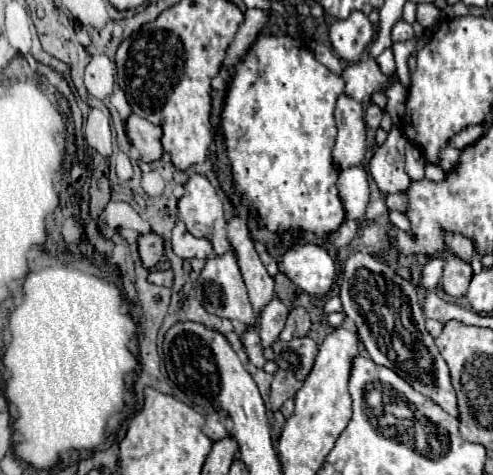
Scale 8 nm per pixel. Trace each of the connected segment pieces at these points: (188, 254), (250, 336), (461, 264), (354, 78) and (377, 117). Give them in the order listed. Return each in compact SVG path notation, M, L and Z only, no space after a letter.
M176 222L174 232L172 232L172 248L180 258L208 258L212 254L212 246L206 238L196 238L192 236L184 222Z
M244 332L242 336L242 342L244 342L244 348L246 348L246 354L250 358L250 362L256 366L256 368L264 368L266 364L266 358L264 358L264 348L260 344L260 338L258 338L258 332Z
M448 254L444 274L442 274L442 288L450 296L466 296L466 290L472 280L472 266L470 262L462 260L456 254Z
M364 54L362 60L348 64L342 72L342 78L346 82L344 92L364 104L370 102L372 94L384 92L386 88L390 88L394 84L394 78L386 76L380 70L376 58L370 54Z
M370 104L370 106L366 108L366 124L368 124L370 128L378 128L382 116L384 116L384 112L382 112L376 104Z

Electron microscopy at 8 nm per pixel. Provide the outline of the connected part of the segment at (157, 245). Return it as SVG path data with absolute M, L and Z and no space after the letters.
M150 232L138 238L138 248L140 248L140 258L144 268L154 268L162 258L164 258L164 240L162 236Z

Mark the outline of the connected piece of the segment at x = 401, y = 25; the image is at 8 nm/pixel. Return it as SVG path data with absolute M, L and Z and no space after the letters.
M398 20L392 28L392 42L406 42L406 40L412 40L414 36L414 30L412 30L412 24L404 22L404 20Z

